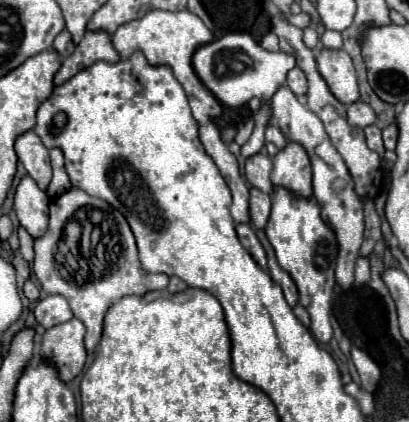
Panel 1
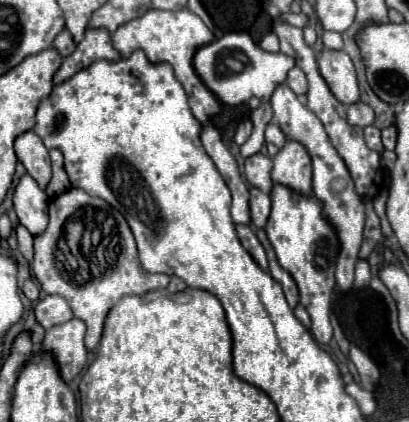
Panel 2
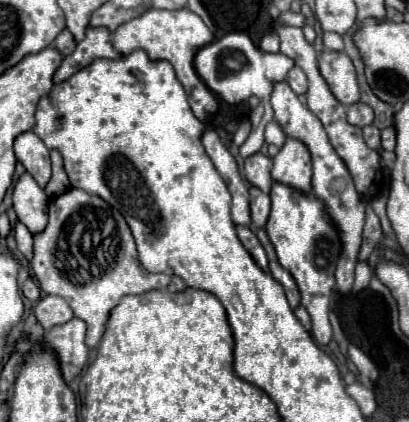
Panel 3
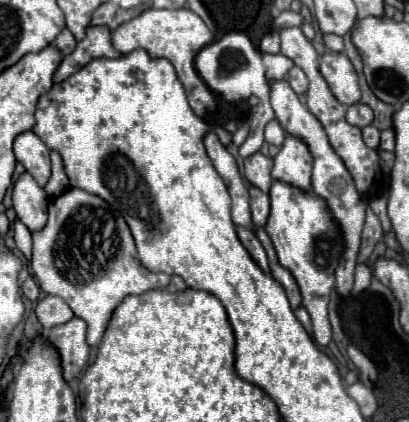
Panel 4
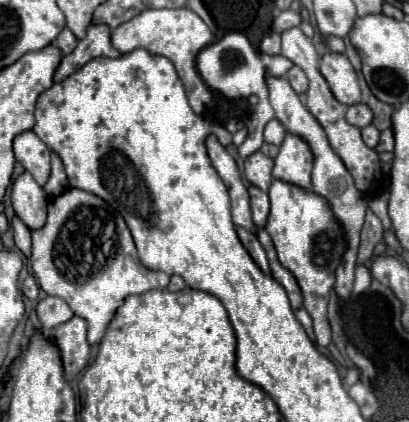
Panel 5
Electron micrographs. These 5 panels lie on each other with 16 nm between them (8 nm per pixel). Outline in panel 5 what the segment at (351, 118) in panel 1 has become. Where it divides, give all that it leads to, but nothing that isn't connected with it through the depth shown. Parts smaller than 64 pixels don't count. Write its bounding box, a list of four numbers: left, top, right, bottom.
[346,104,372,128]

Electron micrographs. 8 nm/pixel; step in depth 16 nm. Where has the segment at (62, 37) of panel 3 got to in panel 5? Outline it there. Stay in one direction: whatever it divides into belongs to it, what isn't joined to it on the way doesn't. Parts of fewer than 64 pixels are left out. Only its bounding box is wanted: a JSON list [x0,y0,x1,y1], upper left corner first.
[54,28,76,54]

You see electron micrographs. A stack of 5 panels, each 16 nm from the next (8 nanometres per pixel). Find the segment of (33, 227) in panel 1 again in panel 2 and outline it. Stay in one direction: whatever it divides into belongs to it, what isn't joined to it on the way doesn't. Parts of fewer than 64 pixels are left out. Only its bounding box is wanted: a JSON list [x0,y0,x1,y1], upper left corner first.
[14,174,48,236]

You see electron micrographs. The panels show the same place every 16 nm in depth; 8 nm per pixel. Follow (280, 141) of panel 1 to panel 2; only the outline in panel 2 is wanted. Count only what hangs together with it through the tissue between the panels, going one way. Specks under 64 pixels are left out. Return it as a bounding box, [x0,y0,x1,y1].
[266,122,286,148]

